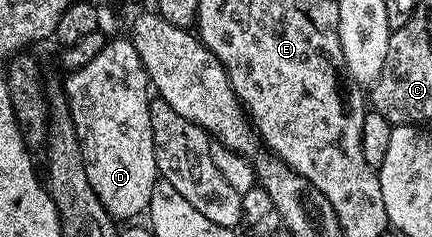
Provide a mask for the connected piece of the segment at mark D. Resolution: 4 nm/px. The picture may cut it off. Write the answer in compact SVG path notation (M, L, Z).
M111 37L88 64L65 79L70 115L86 161L86 175L104 208L116 220L145 215L160 175L152 140L152 87L129 37Z

